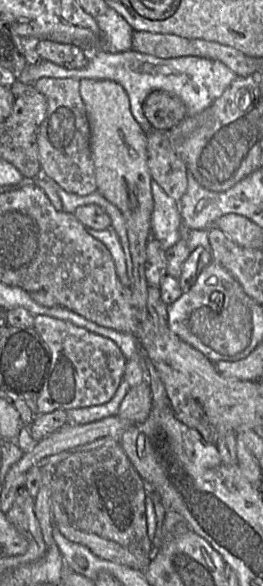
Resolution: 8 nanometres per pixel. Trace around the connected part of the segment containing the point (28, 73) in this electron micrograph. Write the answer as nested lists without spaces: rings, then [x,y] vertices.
[[[132,49],[119,53],[93,51],[89,54],[88,64],[82,69],[65,69],[42,59],[35,65],[27,65],[17,77],[24,84],[34,84],[41,78],[73,78],[77,80],[110,80],[120,84],[126,91],[130,110],[142,130],[148,134],[152,126],[143,112],[143,103],[155,90],[163,90],[179,97],[186,107],[188,116],[196,115],[208,108],[219,98],[238,76],[222,62],[197,56],[158,58]]]

